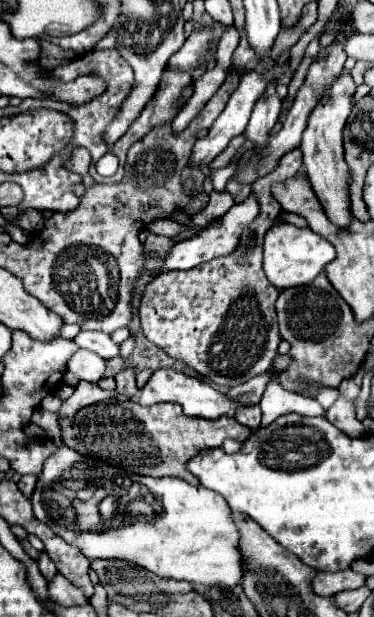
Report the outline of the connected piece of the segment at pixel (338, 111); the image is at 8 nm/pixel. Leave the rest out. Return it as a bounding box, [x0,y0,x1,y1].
[301,71,355,227]

